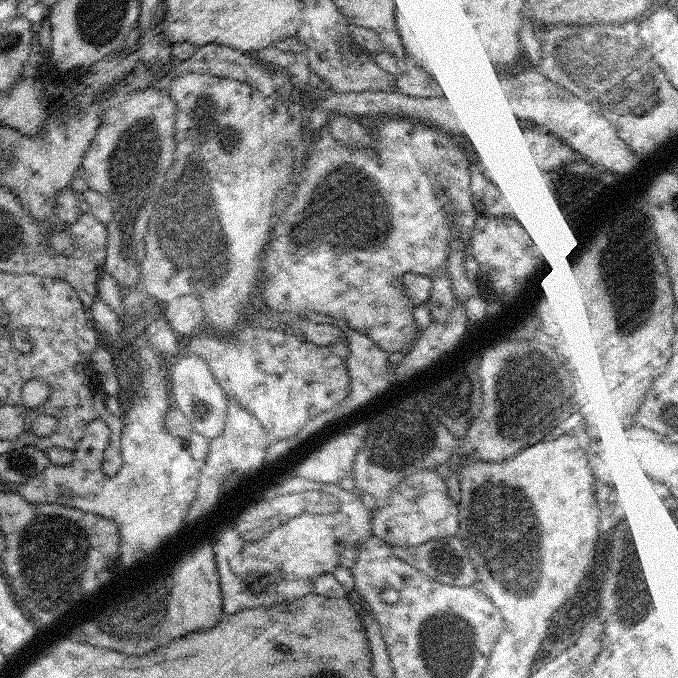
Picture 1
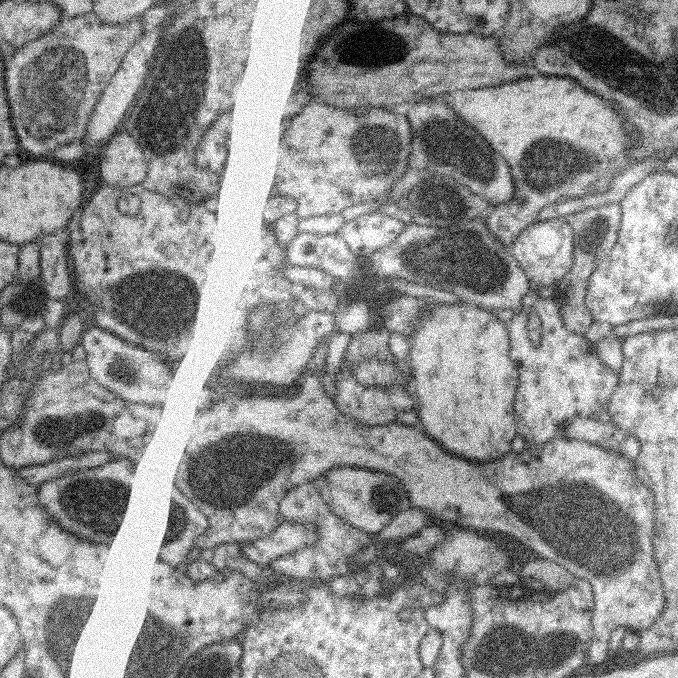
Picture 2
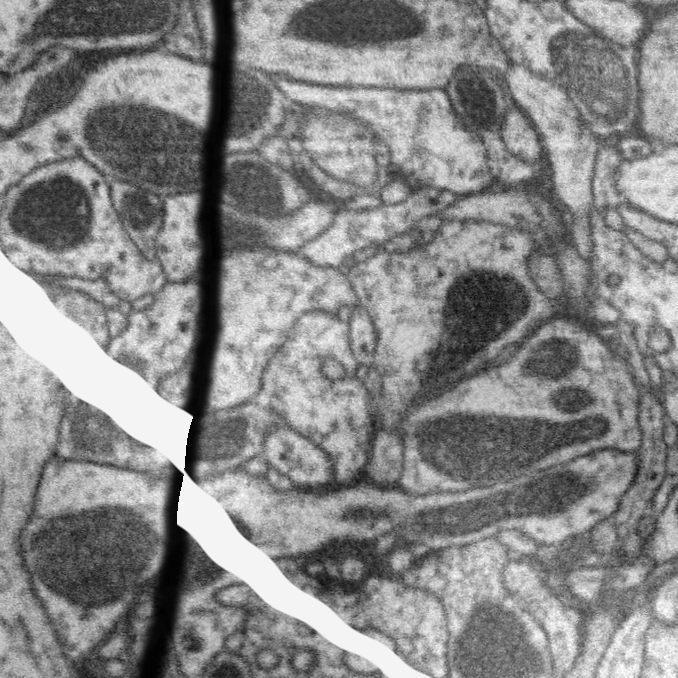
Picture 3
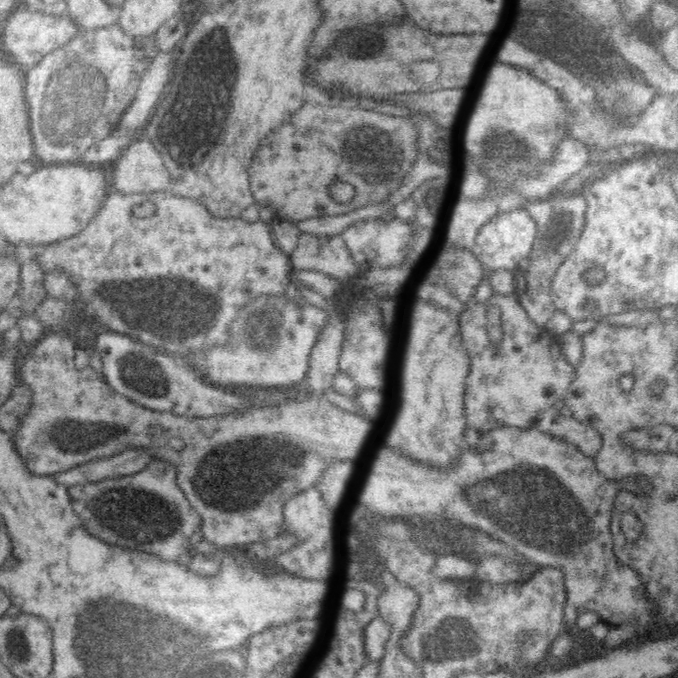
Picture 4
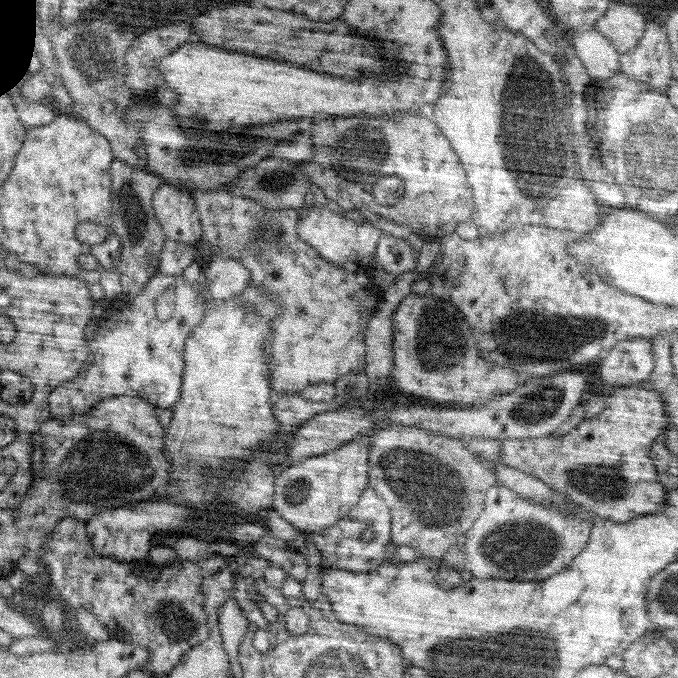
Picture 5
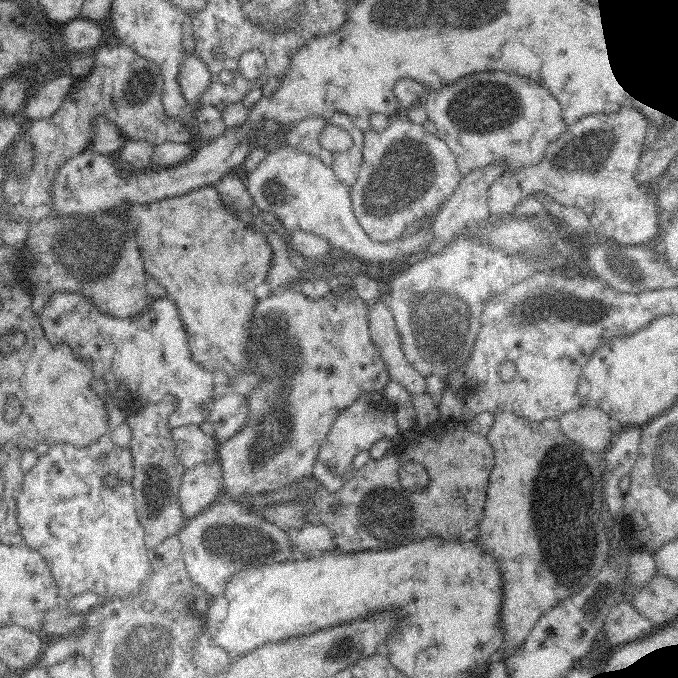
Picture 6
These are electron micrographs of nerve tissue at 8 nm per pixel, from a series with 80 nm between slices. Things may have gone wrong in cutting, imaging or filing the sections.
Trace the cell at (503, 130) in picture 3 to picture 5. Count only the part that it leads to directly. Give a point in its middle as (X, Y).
(575, 210)

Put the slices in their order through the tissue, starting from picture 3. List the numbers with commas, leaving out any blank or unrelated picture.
3, 1, 2, 4, 5, 6

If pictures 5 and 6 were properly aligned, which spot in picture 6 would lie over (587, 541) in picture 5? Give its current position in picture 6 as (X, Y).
(551, 100)

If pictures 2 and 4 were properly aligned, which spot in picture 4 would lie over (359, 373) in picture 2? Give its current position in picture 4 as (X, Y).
(367, 376)

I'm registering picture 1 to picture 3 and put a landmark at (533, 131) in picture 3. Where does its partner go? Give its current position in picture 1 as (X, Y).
(556, 142)

